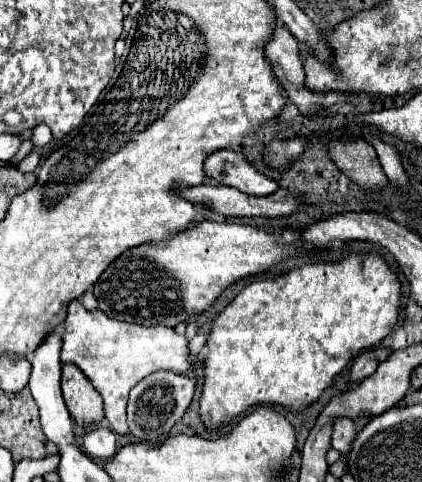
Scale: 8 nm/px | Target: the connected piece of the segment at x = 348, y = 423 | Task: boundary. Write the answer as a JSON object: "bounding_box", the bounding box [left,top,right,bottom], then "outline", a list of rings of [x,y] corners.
{"bounding_box":[332,418,354,452],"outline":[[[334,418],[332,420],[332,446],[338,452],[348,452],[354,440],[352,418]]]}

